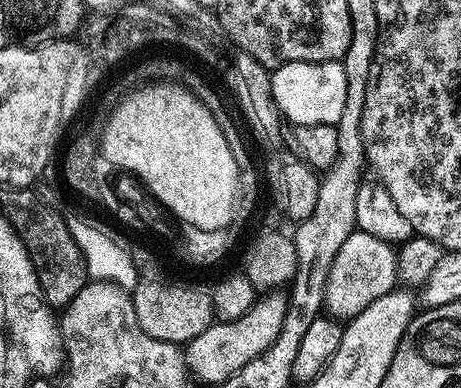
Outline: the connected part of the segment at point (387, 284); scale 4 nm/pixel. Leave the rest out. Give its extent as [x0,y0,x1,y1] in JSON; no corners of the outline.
[324,230,398,322]

